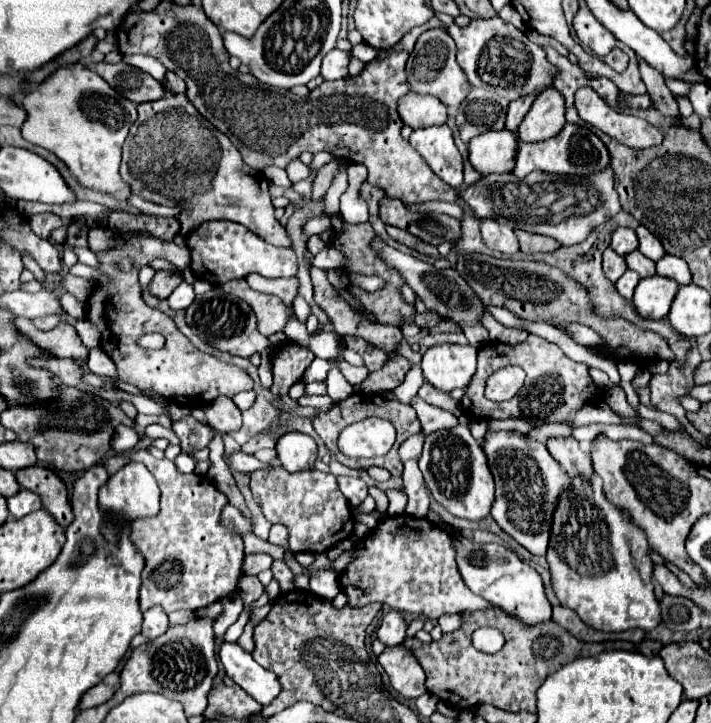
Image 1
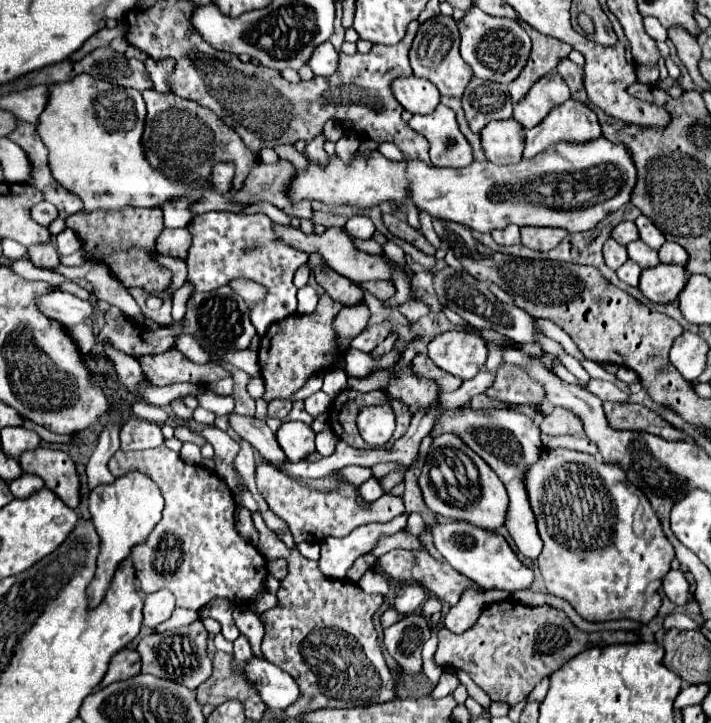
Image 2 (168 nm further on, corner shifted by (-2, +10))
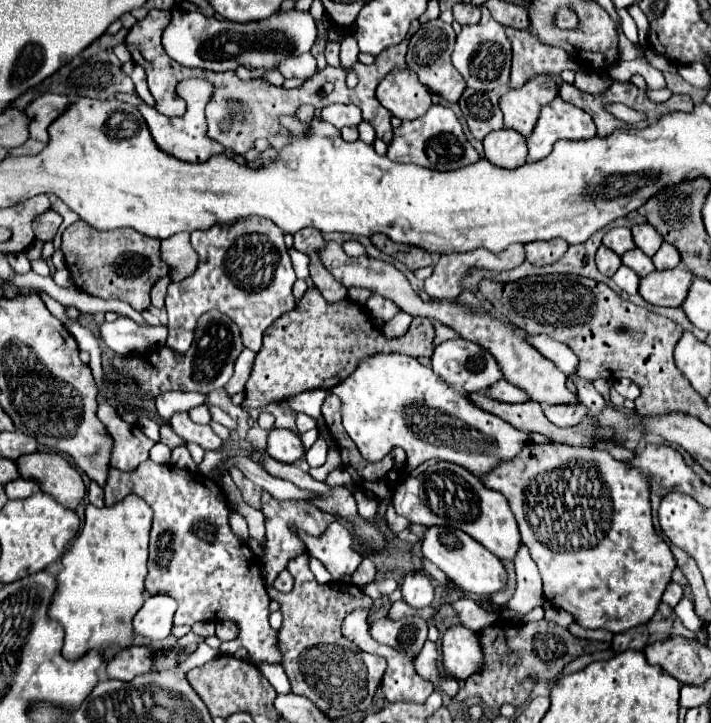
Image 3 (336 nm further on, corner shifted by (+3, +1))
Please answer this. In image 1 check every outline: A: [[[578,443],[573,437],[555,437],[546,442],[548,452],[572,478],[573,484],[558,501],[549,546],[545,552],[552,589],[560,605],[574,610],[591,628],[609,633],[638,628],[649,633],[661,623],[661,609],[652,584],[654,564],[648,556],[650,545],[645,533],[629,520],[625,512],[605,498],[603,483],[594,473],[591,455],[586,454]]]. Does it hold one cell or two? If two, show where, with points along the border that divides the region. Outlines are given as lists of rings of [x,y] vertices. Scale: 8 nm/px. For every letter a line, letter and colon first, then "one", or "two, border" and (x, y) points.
A: two, border (595, 475), (591, 480), (586, 480), (580, 476), (572, 478)

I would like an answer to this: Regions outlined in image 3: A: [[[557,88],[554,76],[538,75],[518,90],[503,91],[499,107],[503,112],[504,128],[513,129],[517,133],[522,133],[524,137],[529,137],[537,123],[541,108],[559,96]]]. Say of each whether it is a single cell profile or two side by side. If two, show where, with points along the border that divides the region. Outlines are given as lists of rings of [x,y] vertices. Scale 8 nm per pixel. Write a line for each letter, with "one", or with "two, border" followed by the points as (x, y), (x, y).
A: one

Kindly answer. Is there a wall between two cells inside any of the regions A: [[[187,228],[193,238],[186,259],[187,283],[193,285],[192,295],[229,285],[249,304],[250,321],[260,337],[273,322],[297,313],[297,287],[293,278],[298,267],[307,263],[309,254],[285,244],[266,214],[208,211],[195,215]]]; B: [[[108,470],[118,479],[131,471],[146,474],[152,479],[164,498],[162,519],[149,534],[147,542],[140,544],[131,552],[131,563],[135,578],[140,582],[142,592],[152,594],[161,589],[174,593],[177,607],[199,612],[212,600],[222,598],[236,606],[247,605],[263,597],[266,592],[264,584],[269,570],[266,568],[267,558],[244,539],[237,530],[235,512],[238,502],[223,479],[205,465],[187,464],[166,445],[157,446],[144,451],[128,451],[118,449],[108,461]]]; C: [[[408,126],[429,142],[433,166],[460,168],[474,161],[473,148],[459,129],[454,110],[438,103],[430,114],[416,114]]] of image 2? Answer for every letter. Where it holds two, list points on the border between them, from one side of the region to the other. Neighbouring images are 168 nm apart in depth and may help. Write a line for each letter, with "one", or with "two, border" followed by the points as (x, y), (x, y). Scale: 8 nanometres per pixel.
A: two, border (229, 285), (235, 278), (247, 278), (260, 284), (264, 289), (263, 297), (249, 305)
B: one
C: one

